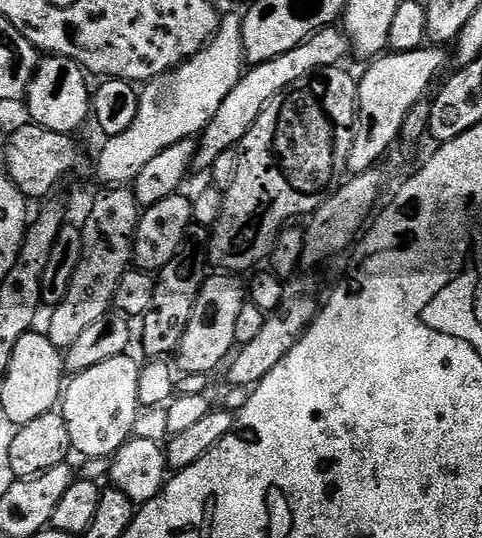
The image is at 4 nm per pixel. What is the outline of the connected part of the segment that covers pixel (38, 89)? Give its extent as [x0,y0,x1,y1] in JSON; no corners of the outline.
[24,55,92,133]

